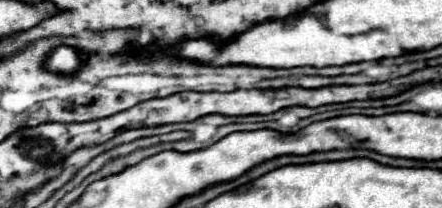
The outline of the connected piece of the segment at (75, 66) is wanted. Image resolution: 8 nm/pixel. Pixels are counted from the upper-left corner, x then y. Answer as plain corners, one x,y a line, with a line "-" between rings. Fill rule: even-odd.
57,46
53,48
45,60
43,60
43,68
47,72
53,74
61,74
61,76
75,76
83,64
87,64
89,54
81,48
73,48
73,46

